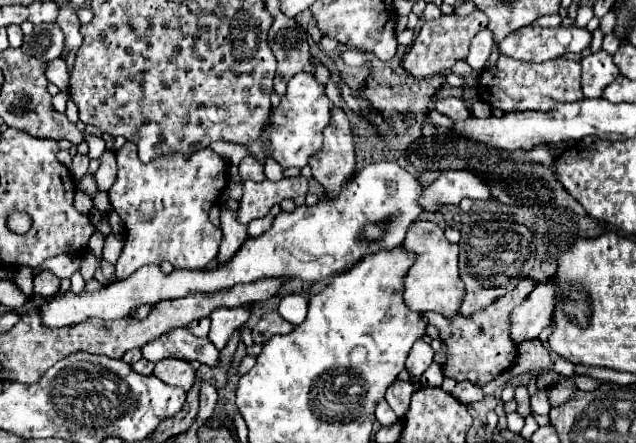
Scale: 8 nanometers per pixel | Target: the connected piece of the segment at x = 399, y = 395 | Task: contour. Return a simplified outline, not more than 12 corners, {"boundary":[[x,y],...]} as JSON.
{"boundary":[[400,379],[388,387],[386,401],[400,419],[416,391],[412,381]]}

